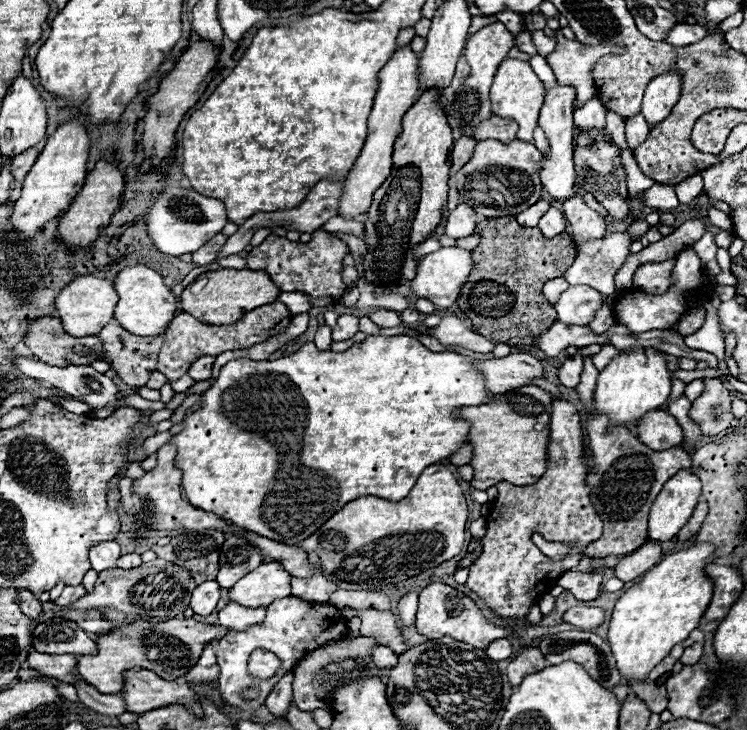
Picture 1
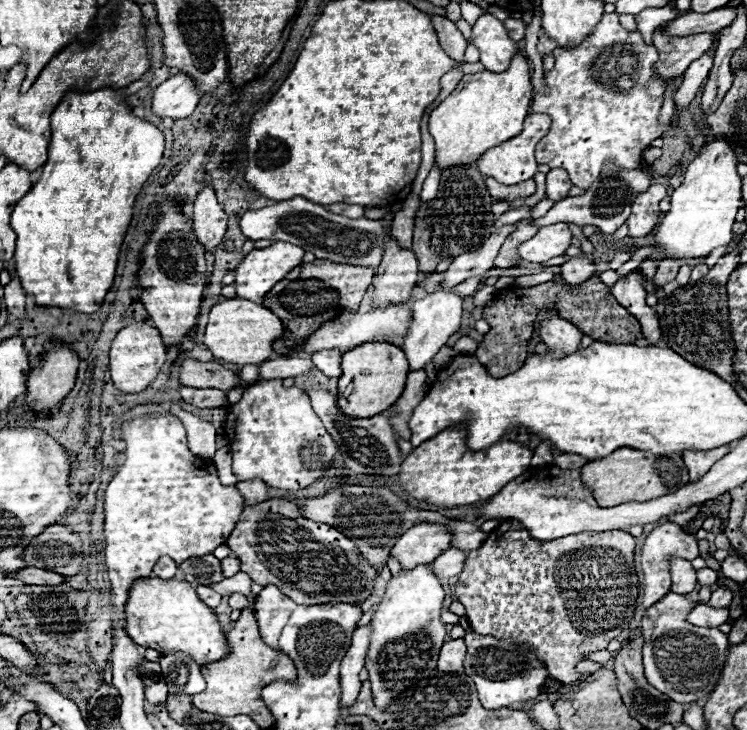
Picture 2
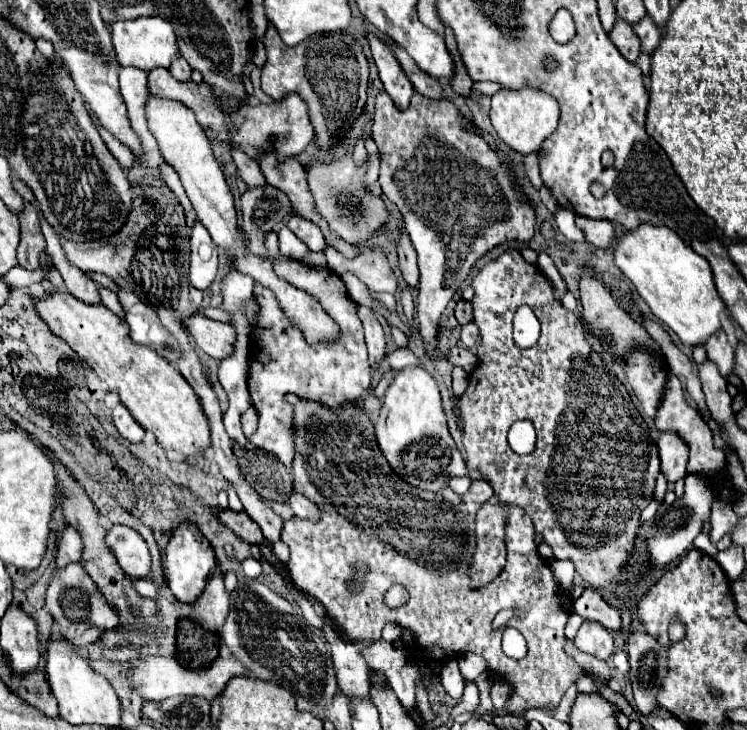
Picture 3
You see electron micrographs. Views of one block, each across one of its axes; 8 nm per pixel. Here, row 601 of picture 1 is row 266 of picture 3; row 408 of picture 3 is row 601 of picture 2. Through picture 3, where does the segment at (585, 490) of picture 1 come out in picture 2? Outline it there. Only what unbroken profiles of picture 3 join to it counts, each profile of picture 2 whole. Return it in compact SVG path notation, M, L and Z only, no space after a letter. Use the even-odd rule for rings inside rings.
M506 530L500 536L492 532L478 550L470 550L454 592L466 606L466 616L474 632L498 640L528 642L544 660L552 678L562 684L574 684L580 680L576 664L588 654L606 650L634 618L638 598L638 576L634 568L636 538L626 530L608 530L580 532L540 542L526 532Z

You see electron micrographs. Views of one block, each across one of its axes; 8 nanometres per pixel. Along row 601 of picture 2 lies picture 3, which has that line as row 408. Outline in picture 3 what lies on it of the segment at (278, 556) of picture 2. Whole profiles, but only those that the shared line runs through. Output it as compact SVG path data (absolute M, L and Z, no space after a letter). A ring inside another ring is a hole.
M298 396L292 400L292 406L294 406L294 446L296 446L296 456L294 456L294 460L292 460L292 466L290 466L290 476L292 476L292 480L294 480L294 482L292 482L292 488L294 488L294 492L298 492L298 494L310 498L316 506L320 506L320 508L318 508L318 510L320 510L320 518L318 518L318 520L300 520L300 518L292 518L292 520L284 522L284 526L282 526L282 540L290 546L288 570L290 570L290 576L292 576L294 584L300 586L300 588L304 588L304 590L308 590L308 592L312 592L312 594L322 602L322 606L326 608L328 616L336 622L338 630L340 630L340 632L344 634L344 638L350 640L350 642L360 642L360 640L362 640L362 642L366 642L366 640L374 642L374 640L380 640L380 634L382 634L384 624L396 622L396 624L400 624L402 628L408 628L408 630L412 630L412 632L416 634L416 640L418 640L418 644L420 644L420 649L430 660L439 661L443 664L443 660L446 663L448 660L456 658L462 653L476 652L476 654L482 654L484 660L488 660L490 670L502 674L502 676L506 678L506 682L512 686L512 696L510 696L508 702L506 702L506 708L508 708L508 710L512 710L512 712L524 712L524 710L528 710L528 708L548 708L548 710L556 708L558 702L560 702L560 698L562 698L562 694L566 692L566 688L568 688L570 684L574 684L574 682L584 674L584 670L582 670L572 658L568 658L566 652L564 652L564 640L566 640L566 638L564 638L564 626L566 626L568 612L558 604L560 584L554 580L548 562L538 554L538 546L534 544L534 536L536 536L536 534L534 534L532 520L530 520L522 510L518 512L518 524L516 524L516 526L514 526L514 524L508 526L508 540L506 540L506 542L508 542L508 562L506 562L506 568L504 568L504 570L500 572L500 576L494 578L488 586L470 588L470 566L468 566L470 562L468 562L468 558L472 558L472 554L476 552L476 534L474 534L474 522L470 520L470 516L476 516L476 510L494 494L494 492L492 492L492 486L490 486L488 482L484 482L484 480L474 480L472 486L470 486L470 490L468 490L466 494L462 494L462 496L456 494L454 490L446 488L446 490L440 490L440 492L436 494L434 500L428 500L428 502L426 502L426 508L424 508L424 506L422 506L422 508L410 506L410 512L408 512L408 514L404 512L404 514L398 516L398 488L400 488L400 486L410 486L410 484L408 484L404 478L400 478L400 476L390 468L388 460L384 458L384 454L382 454L382 450L380 450L380 446L378 446L378 442L376 442L374 424L372 424L368 412L364 410L364 406L360 406L360 402L356 402L356 404L346 402L346 406L334 406L334 408L330 408L330 406L324 406L322 402L304 400L304 398L298 398ZM358 562L366 564L368 570L366 570L366 574L364 574L364 580L362 580L364 584L362 584L362 588L360 588L358 592L350 592L348 586L350 586L350 582L352 582L352 574L356 572L356 564L358 564ZM394 584L404 586L404 588L408 590L408 594L410 594L408 602L404 604L404 608L388 608L386 602L384 602L384 594L386 594ZM502 608L518 608L518 610L522 610L516 618L512 618L512 620L516 620L516 630L520 630L522 636L524 636L526 642L528 642L528 654L526 654L526 658L522 658L522 660L512 660L512 658L508 658L508 656L502 652L502 646L500 646L500 642L502 642L502 632L492 628L492 620L494 620L496 612L502 610Z

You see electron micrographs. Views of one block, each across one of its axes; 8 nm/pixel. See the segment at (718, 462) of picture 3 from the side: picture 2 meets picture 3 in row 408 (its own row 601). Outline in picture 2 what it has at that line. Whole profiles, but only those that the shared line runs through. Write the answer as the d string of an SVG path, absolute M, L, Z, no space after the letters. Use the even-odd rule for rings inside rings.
M668 592L660 602L656 602L656 606L650 606L642 618L642 656L646 678L656 686L656 690L680 704L696 702L716 688L730 648L728 634L718 628L696 628L688 622L688 614L694 606L696 602L684 594Z

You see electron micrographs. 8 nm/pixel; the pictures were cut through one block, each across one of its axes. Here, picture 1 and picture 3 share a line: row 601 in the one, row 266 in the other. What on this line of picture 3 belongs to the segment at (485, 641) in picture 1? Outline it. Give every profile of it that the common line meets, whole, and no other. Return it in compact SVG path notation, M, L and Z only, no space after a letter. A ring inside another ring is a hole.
M418 90L406 110L394 106L392 98L382 92L376 96L376 112L372 120L372 138L382 154L380 162L380 186L388 200L392 200L404 218L406 232L418 254L420 286L418 286L418 330L424 342L424 350L432 360L444 358L440 352L440 316L466 280L470 268L478 258L482 258L490 248L506 240L530 240L534 236L536 214L534 208L524 200L516 176L492 154L488 142L470 128L470 118L466 118L456 104L450 100L434 100Z

